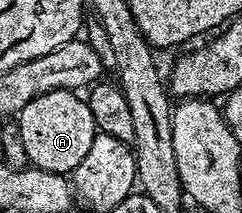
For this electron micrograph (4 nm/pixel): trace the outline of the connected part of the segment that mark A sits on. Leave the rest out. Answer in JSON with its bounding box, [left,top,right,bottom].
[16,91,96,176]

